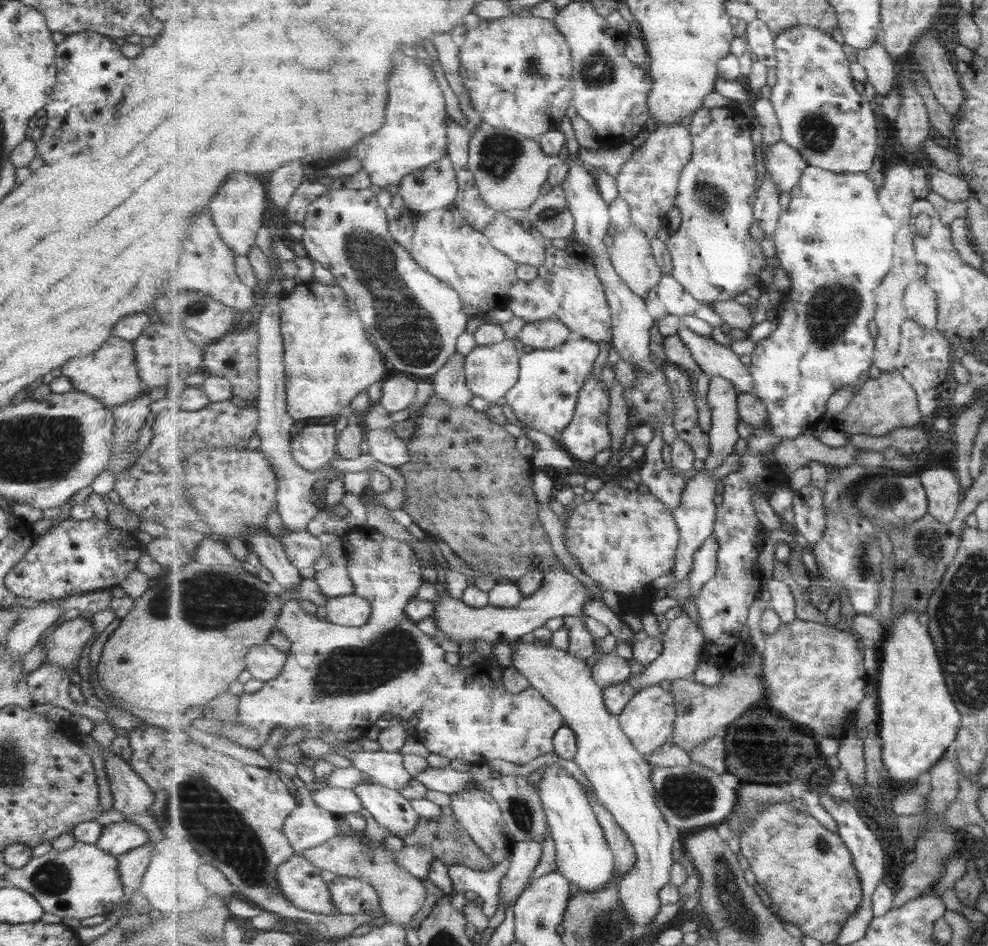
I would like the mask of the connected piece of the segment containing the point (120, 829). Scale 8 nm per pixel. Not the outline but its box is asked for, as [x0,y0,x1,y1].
[94,820,153,858]

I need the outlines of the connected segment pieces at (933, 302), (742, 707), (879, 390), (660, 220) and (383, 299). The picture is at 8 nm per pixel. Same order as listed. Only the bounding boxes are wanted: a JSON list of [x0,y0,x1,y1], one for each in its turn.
[[905,277,938,330],[671,664,766,753],[831,368,923,436],[616,124,694,239],[301,189,471,380]]

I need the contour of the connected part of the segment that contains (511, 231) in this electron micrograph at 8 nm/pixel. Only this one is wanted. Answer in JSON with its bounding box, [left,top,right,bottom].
[484,212,547,266]

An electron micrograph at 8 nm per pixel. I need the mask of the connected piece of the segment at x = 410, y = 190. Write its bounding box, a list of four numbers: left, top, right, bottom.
[398,156,459,216]

